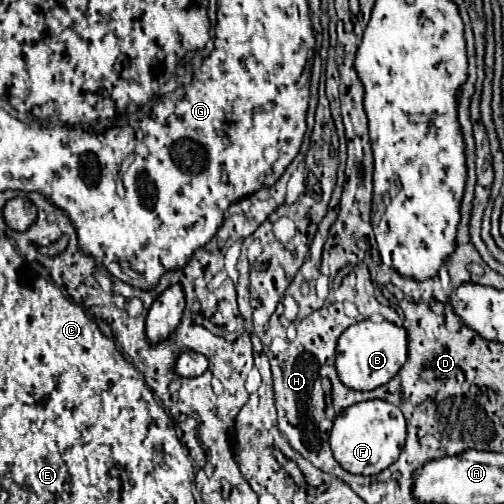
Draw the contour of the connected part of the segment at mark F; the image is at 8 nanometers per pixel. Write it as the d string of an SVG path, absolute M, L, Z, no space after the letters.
M383 399L361 401L341 411L331 429L331 449L337 463L357 475L377 475L397 461L405 447L405 417L399 407Z

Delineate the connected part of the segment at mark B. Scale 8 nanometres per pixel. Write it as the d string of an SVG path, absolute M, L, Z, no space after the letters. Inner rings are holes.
M365 319L343 331L337 343L337 375L349 387L357 391L369 391L389 383L405 365L409 357L409 335L405 327L399 327L387 319Z

